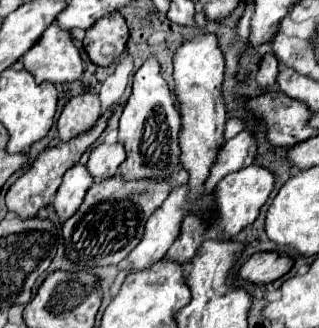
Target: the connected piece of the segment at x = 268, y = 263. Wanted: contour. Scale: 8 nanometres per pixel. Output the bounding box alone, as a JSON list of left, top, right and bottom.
[238,252,294,284]

